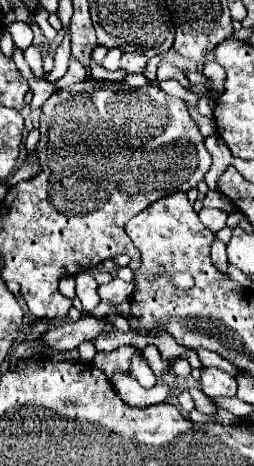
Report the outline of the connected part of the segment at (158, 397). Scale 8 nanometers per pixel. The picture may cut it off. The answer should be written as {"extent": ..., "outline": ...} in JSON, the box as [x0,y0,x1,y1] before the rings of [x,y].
{"extent":[112,371,172,407],"outline":[[[124,371],[112,373],[112,383],[116,385],[120,399],[124,399],[124,403],[134,405],[134,407],[150,407],[150,405],[162,403],[162,401],[166,401],[166,397],[172,391],[172,387],[166,383],[156,383],[152,389],[144,389],[136,381],[136,377],[132,377],[130,373],[124,373]]]}

